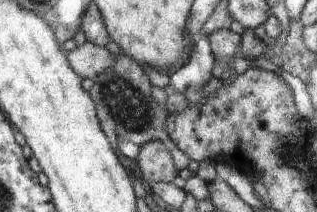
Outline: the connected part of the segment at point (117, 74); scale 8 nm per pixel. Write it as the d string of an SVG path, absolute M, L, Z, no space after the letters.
M114 55L114 64L93 78L94 85L87 92L91 94L98 110L103 131L112 144L128 141L142 146L152 140L160 140L168 148L174 148L167 131L167 118L170 112L162 102L158 104L152 95L152 84L142 66L127 56Z

